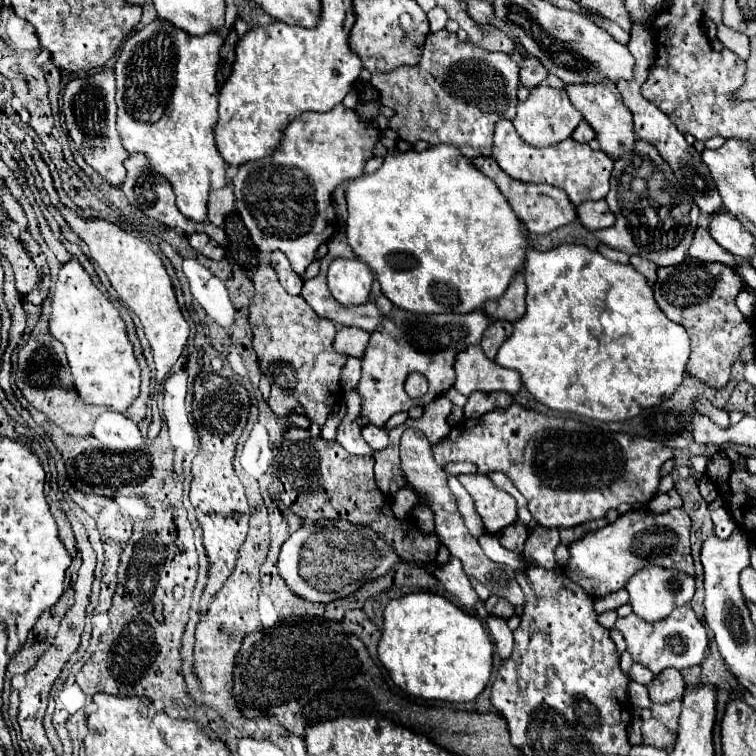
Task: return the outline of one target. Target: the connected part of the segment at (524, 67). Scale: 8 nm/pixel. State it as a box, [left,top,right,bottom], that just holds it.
[520,56,548,88]

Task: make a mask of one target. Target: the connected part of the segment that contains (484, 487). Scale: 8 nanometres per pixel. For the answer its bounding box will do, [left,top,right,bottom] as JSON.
[460,474,516,532]

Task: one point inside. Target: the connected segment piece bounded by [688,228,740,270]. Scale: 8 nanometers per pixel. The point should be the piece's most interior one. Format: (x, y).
(704, 247)

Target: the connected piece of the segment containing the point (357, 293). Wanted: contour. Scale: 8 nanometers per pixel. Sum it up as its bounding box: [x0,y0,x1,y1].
[328,258,374,306]

